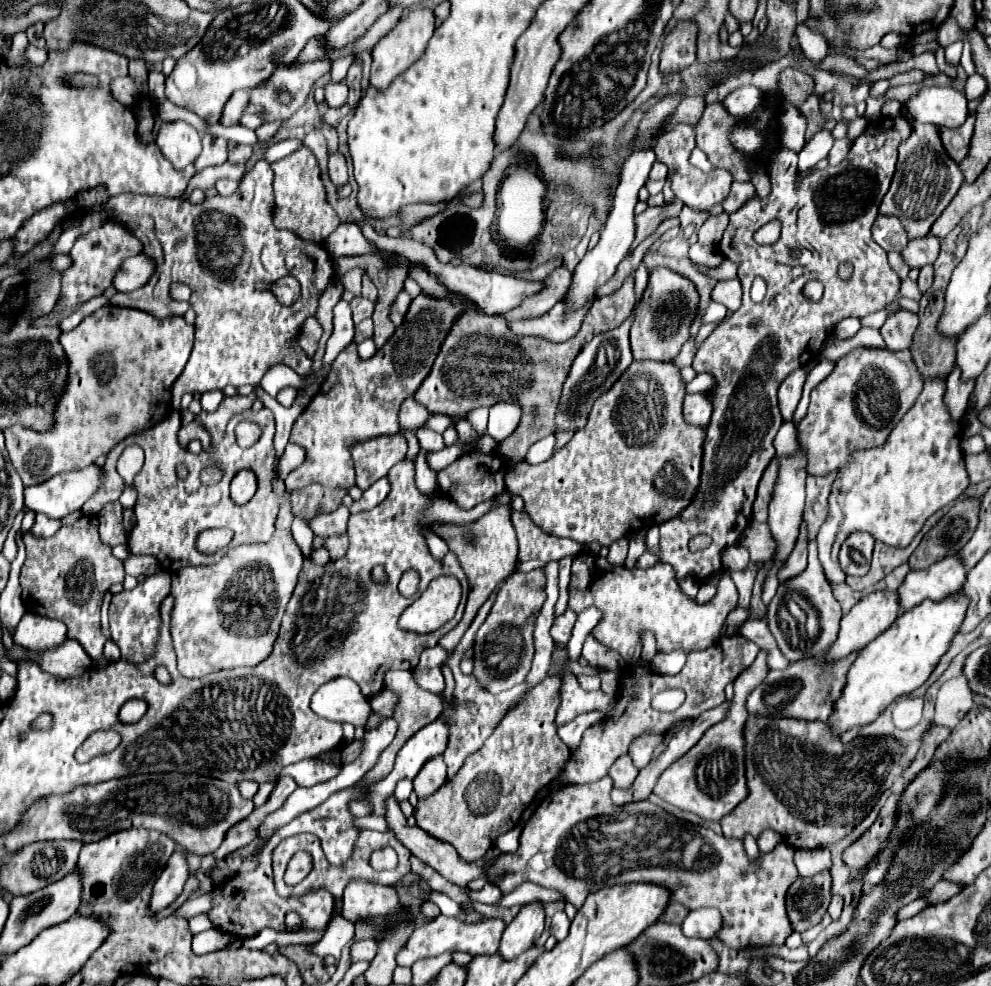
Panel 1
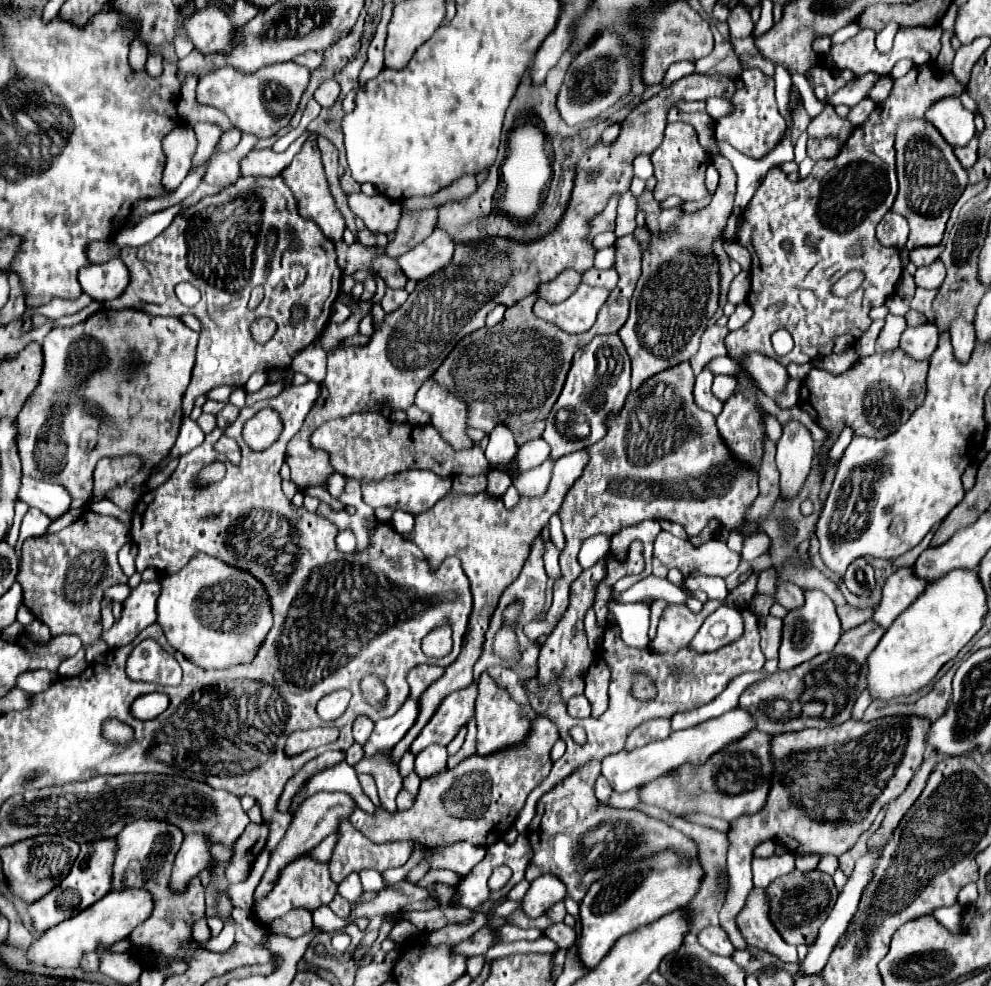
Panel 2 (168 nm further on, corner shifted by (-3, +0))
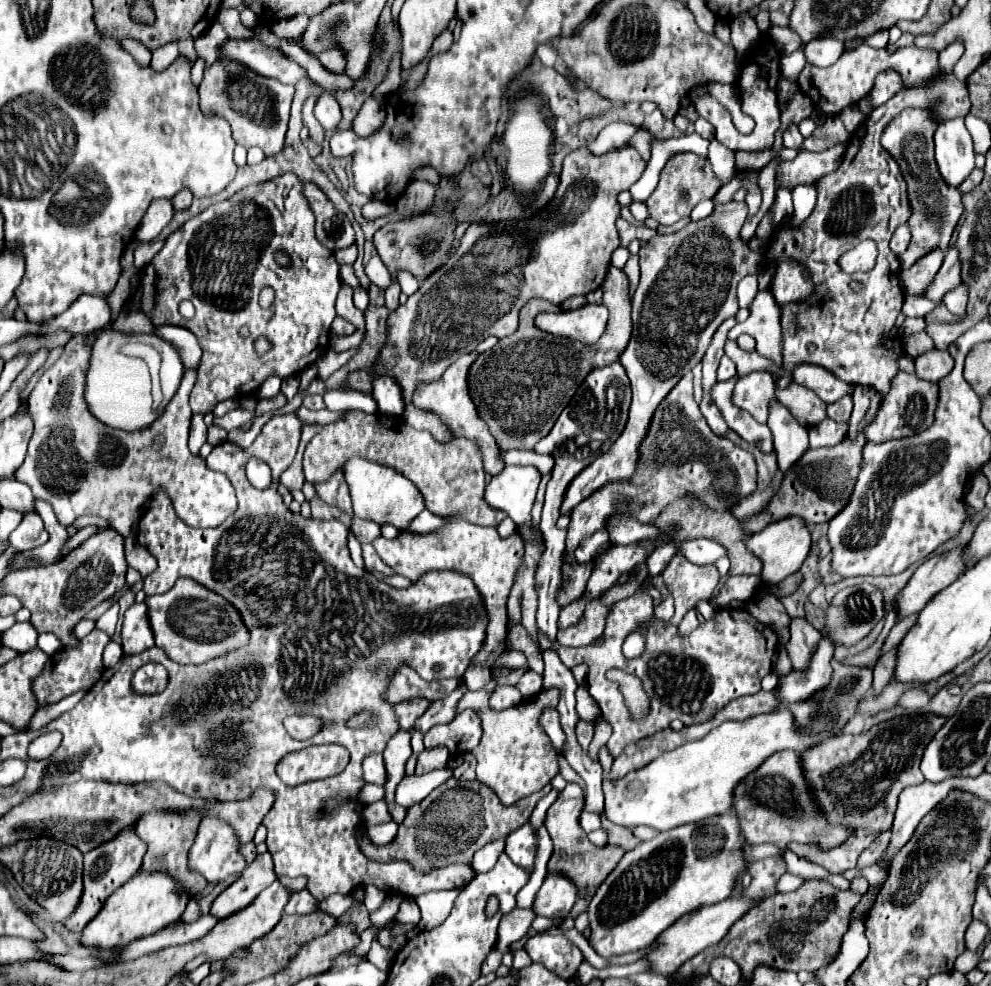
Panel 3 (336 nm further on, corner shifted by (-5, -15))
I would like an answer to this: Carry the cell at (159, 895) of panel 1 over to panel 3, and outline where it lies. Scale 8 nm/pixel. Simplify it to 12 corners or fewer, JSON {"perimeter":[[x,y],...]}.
{"perimeter":[[203,818],[189,870],[221,882],[245,870],[229,824]]}

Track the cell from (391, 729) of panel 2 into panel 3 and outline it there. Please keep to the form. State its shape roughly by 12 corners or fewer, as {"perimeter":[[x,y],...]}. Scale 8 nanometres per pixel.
{"perimeter":[[465,686],[431,702],[415,720],[413,730],[425,734],[431,726],[449,722]]}

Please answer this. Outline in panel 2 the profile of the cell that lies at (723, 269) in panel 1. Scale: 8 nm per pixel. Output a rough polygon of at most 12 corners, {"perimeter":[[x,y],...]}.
{"perimeter":[[729,243],[729,257],[751,269],[751,255],[741,243]]}

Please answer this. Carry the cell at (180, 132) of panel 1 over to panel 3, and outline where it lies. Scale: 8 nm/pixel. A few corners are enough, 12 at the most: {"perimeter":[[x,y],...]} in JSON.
{"perimeter":[[153,200],[135,240],[149,242],[171,222],[173,202]]}

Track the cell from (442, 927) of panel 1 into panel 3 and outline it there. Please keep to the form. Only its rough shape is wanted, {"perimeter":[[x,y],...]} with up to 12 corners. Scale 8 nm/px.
{"perimeter":[[511,948],[513,968],[525,968],[531,964],[525,948]]}

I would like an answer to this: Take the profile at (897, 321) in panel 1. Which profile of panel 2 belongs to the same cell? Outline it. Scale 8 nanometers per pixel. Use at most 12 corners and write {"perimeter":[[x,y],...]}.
{"perimeter":[[931,323],[907,327],[901,349],[913,359],[929,359],[939,331]]}

